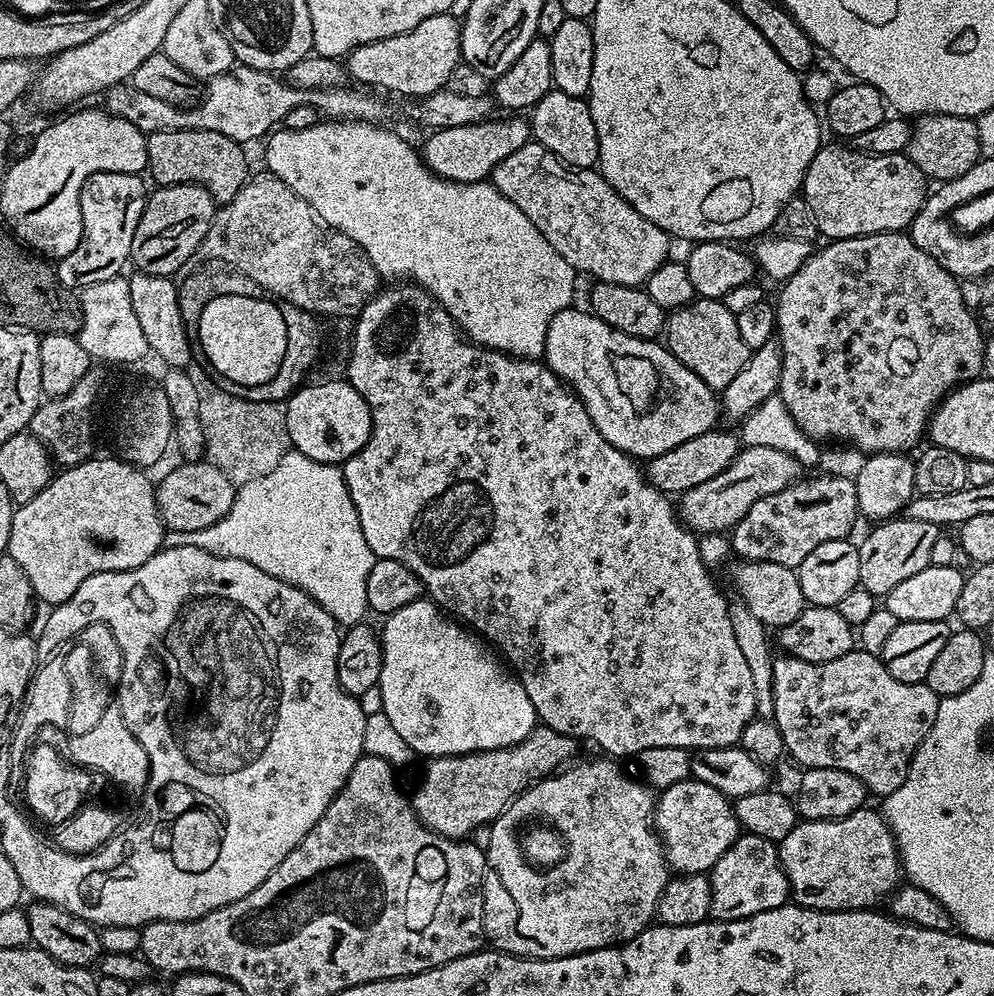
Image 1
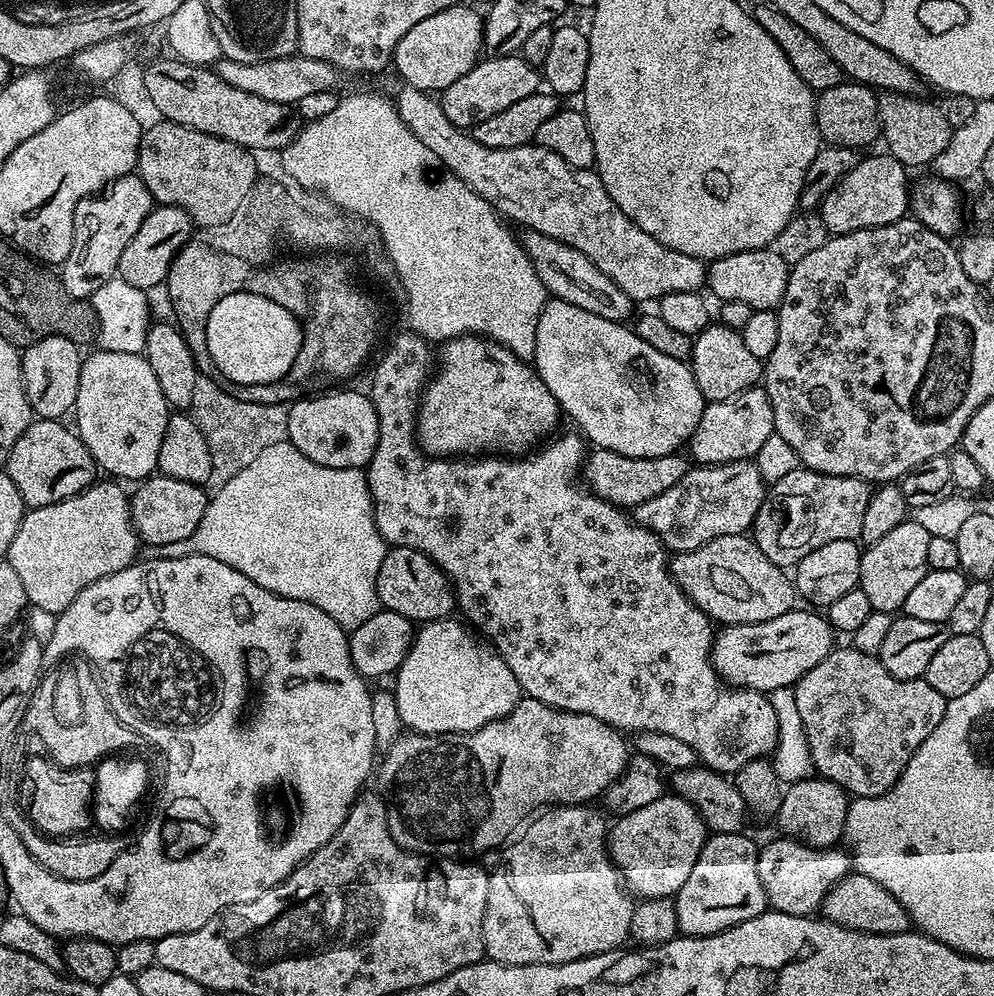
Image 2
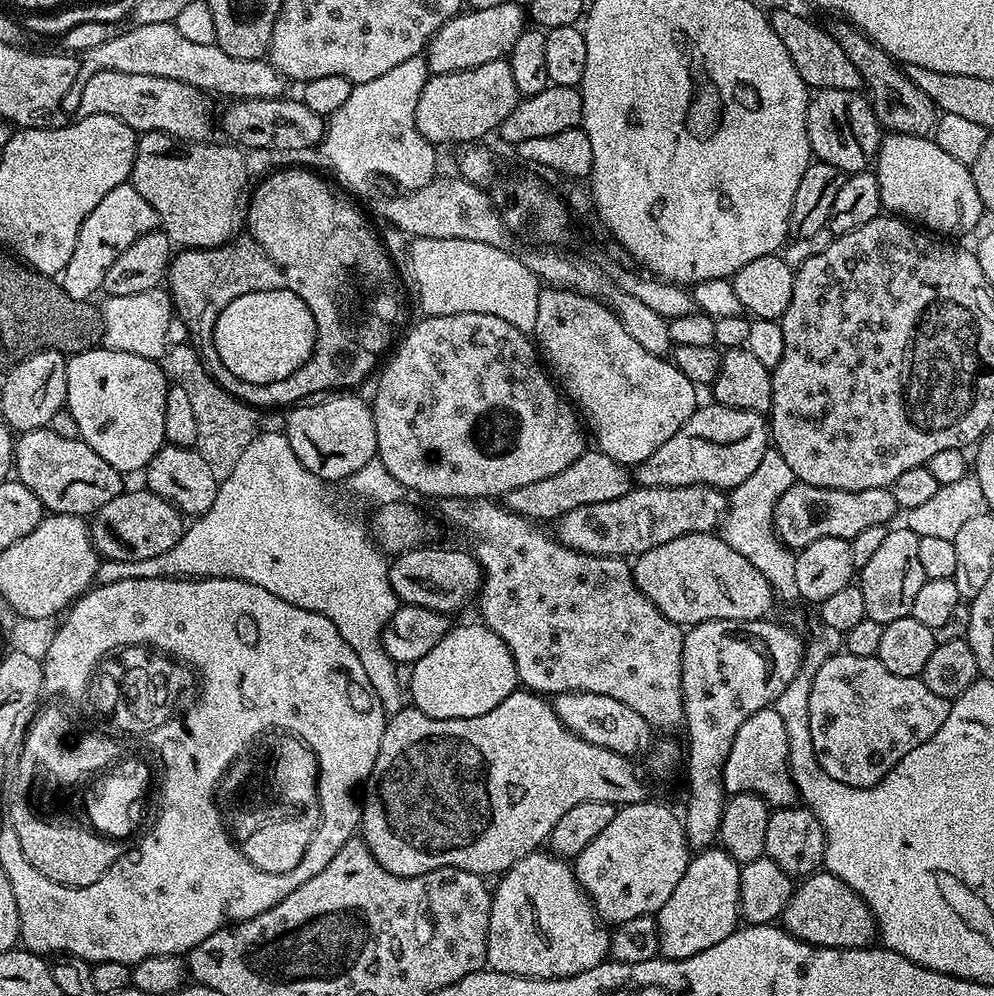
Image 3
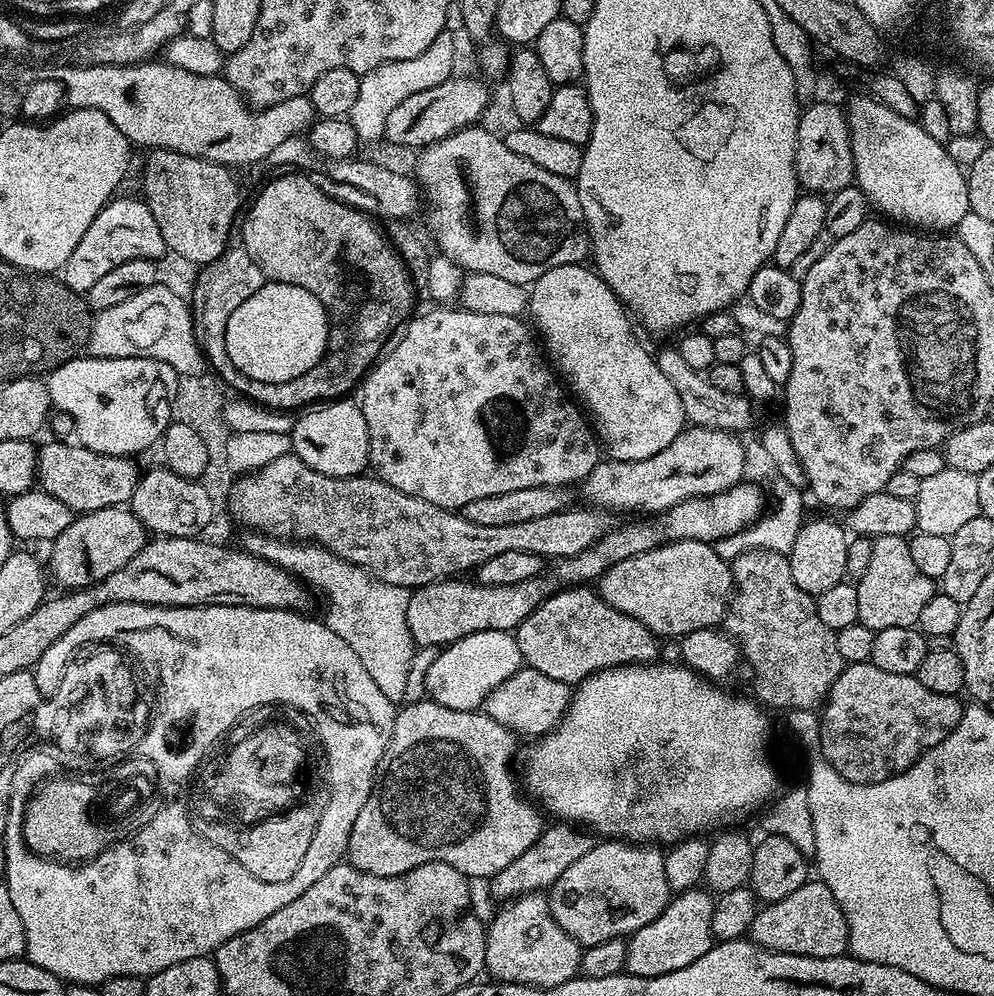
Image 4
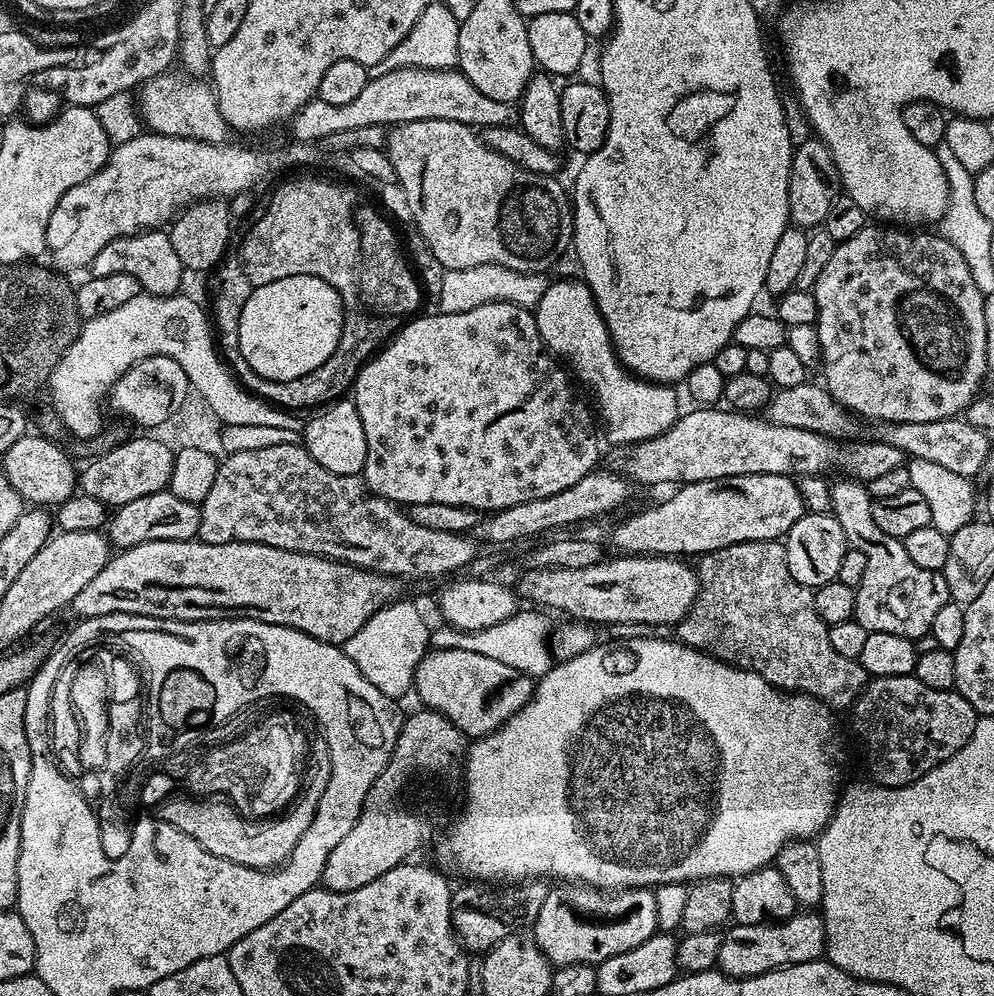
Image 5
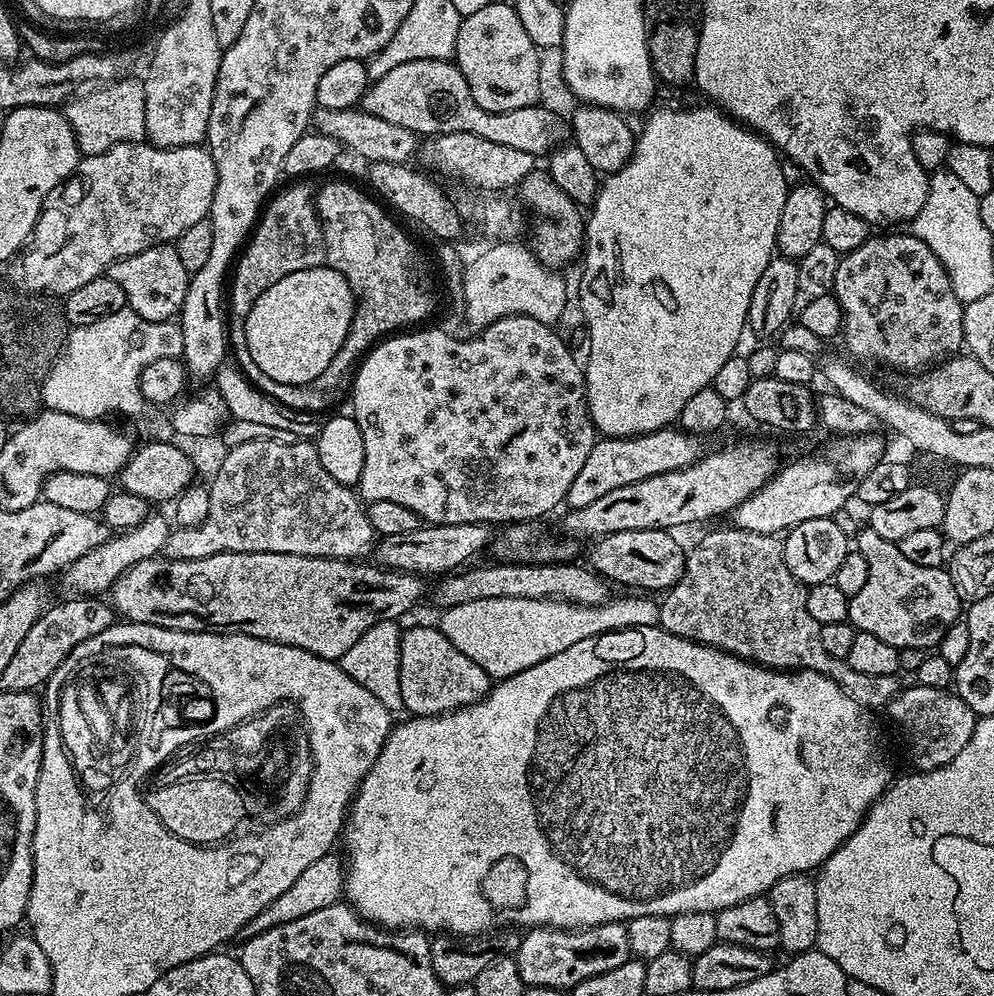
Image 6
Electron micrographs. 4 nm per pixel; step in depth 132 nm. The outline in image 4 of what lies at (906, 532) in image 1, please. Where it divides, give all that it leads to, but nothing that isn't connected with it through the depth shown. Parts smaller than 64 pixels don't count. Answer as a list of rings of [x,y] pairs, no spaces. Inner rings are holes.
[[[878,536],[873,539],[870,566],[855,585],[858,590],[858,621],[870,626],[876,633],[890,630],[890,626],[911,628],[919,625],[922,609],[934,595],[934,581],[914,566],[910,546],[903,536]]]

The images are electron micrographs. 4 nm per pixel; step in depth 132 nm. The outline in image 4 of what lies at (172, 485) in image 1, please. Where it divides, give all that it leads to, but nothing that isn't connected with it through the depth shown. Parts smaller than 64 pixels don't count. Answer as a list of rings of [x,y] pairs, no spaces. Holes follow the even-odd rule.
[[[127,507],[103,508],[85,512],[73,518],[70,526],[66,526],[66,530],[62,530],[62,534],[58,534],[58,538],[51,541],[52,553],[48,556],[48,564],[46,560],[46,568],[51,575],[53,572],[60,580],[76,580],[77,589],[89,588],[97,584],[99,580],[104,580],[110,574],[114,574],[114,570],[122,570],[122,566],[126,566],[126,562],[130,562],[130,558],[134,558],[134,554],[138,554],[138,550],[142,550],[149,539],[148,529]]]

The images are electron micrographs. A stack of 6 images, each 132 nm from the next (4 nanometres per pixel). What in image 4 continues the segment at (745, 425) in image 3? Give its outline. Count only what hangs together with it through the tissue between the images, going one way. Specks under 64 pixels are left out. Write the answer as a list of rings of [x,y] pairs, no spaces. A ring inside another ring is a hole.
[[[688,426],[666,450],[658,450],[658,454],[650,458],[601,459],[582,481],[584,496],[588,499],[585,501],[613,513],[648,510],[659,514],[683,500],[724,492],[745,479],[744,444],[740,439],[737,433],[718,428]]]

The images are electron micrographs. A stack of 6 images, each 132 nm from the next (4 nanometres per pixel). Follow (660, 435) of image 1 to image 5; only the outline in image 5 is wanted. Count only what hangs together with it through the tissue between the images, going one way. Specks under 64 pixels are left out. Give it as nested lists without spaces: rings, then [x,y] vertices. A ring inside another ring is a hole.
[[[553,279],[546,294],[542,294],[536,304],[536,325],[545,348],[557,361],[567,365],[577,381],[580,379],[596,395],[596,404],[600,407],[600,416],[608,431],[609,445],[642,442],[670,430],[682,412],[676,401],[677,389],[667,384],[641,380],[620,363],[592,291],[583,279],[575,279]]]

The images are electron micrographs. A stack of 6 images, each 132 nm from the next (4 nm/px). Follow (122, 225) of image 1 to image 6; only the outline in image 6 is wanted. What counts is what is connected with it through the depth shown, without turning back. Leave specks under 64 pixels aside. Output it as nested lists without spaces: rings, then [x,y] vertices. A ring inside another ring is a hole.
[[[156,244],[152,248],[114,262],[108,267],[106,274],[114,278],[118,286],[122,286],[122,294],[126,294],[128,307],[142,318],[150,322],[162,322],[179,317],[180,307],[186,298],[190,273],[186,266],[182,266],[172,244]]]

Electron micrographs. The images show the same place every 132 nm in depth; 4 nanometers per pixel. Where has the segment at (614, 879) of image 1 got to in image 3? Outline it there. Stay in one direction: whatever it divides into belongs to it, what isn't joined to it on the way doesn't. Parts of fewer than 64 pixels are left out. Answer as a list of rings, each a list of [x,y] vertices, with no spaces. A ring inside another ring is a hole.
[[[537,850],[531,852],[530,854],[526,854],[526,858],[522,858],[518,862],[514,862],[514,866],[508,869],[507,872],[503,873],[503,875],[495,881],[495,884],[494,891],[492,892],[490,926],[488,927],[487,967],[491,969],[491,971],[501,972],[502,974],[510,974],[511,976],[525,976],[531,980],[561,980],[562,978],[570,978],[571,976],[582,974],[594,966],[605,963],[605,961],[609,959],[609,929],[598,919],[596,907],[593,906],[592,901],[588,899],[588,893],[580,887],[580,883],[576,880],[576,873],[573,865],[569,863],[567,859],[561,858],[548,850]]]

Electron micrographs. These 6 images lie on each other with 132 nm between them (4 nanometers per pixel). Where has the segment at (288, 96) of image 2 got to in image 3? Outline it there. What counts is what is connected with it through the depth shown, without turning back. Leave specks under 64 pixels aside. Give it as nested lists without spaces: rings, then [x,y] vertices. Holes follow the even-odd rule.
[[[154,22],[154,26],[134,26],[134,30],[118,34],[118,38],[109,38],[98,46],[90,46],[90,50],[82,53],[82,60],[87,67],[89,64],[92,72],[114,70],[118,74],[154,74],[154,78],[174,78],[178,82],[194,86],[202,93],[211,94],[213,97],[228,96],[227,98],[232,100],[279,100],[287,93],[284,91],[290,87],[289,81],[270,60],[230,58],[230,54],[226,54],[226,50],[222,50],[216,44],[201,46],[199,42],[189,42],[177,30],[175,23]]]

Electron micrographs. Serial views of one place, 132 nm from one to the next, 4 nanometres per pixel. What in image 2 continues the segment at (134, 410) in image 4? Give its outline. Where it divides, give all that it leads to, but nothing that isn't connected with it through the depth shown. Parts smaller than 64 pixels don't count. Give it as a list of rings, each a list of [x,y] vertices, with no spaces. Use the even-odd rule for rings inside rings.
[[[101,349],[87,355],[83,361],[74,406],[78,437],[103,473],[121,481],[147,479],[157,471],[158,451],[170,415],[165,395],[147,357],[141,353]]]

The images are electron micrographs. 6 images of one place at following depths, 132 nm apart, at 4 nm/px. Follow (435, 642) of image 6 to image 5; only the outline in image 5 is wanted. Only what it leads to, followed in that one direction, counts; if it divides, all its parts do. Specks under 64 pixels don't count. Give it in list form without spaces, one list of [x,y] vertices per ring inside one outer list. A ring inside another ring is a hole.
[[[458,646],[452,648],[436,648],[433,652],[425,651],[420,657],[416,673],[412,679],[414,696],[421,700],[425,709],[442,714],[458,730],[468,738],[488,736],[507,722],[522,706],[532,701],[534,691],[533,677],[514,670],[514,666],[506,666],[506,662],[497,662],[494,658],[486,658],[486,654],[474,654],[474,650],[462,650]]]

